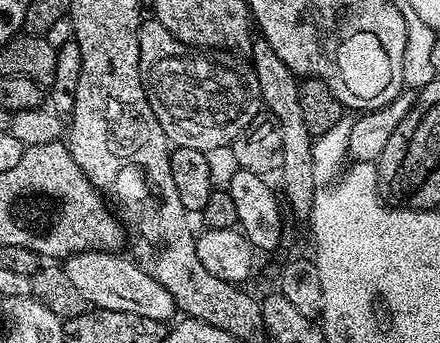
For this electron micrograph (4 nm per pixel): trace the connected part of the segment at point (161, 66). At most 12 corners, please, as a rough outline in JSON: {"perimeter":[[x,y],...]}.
{"perimeter":[[156,18],[139,70],[170,145],[232,145],[263,97],[252,67],[179,42]]}

